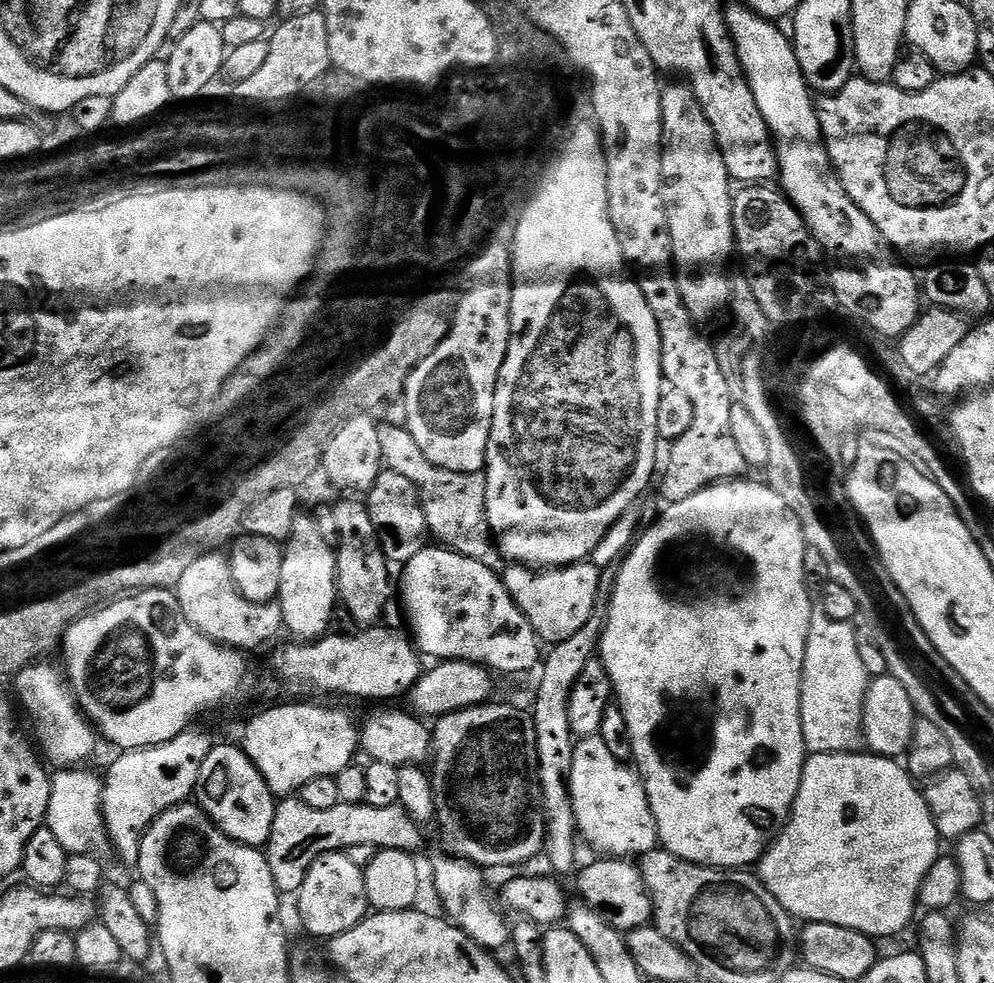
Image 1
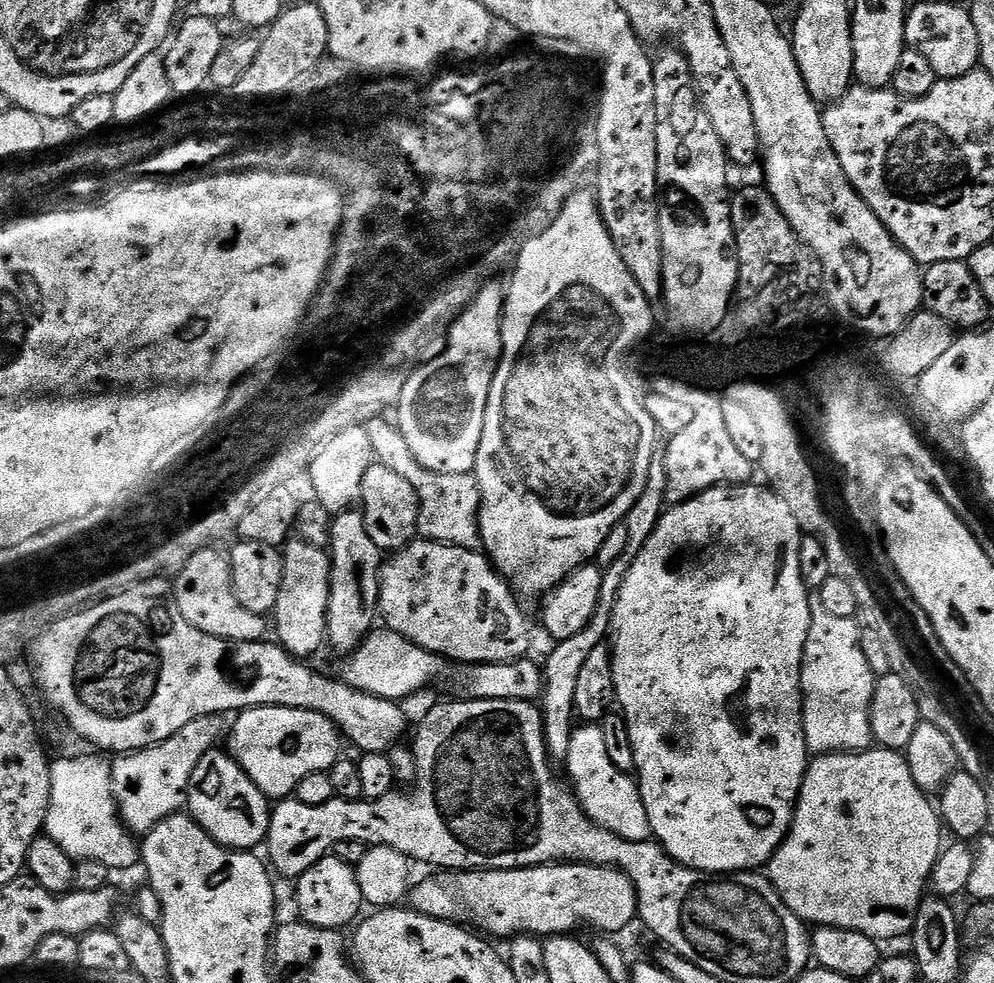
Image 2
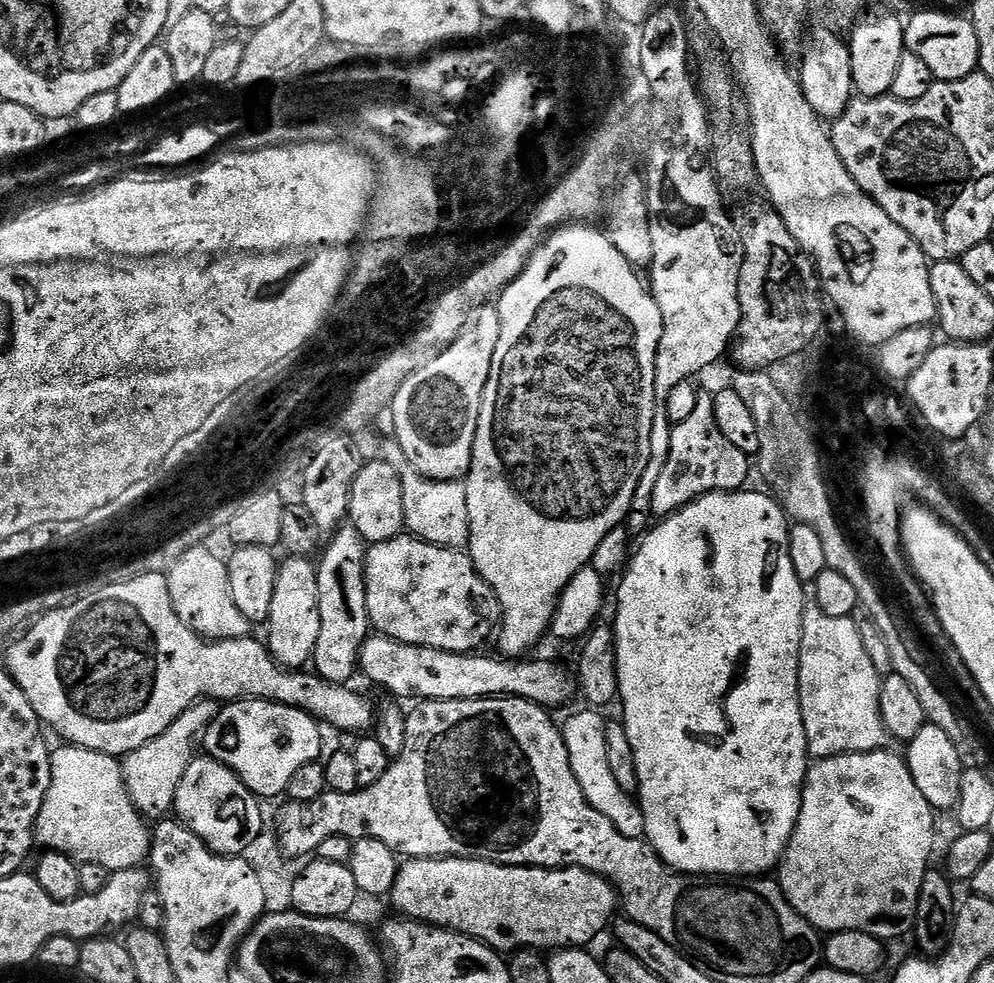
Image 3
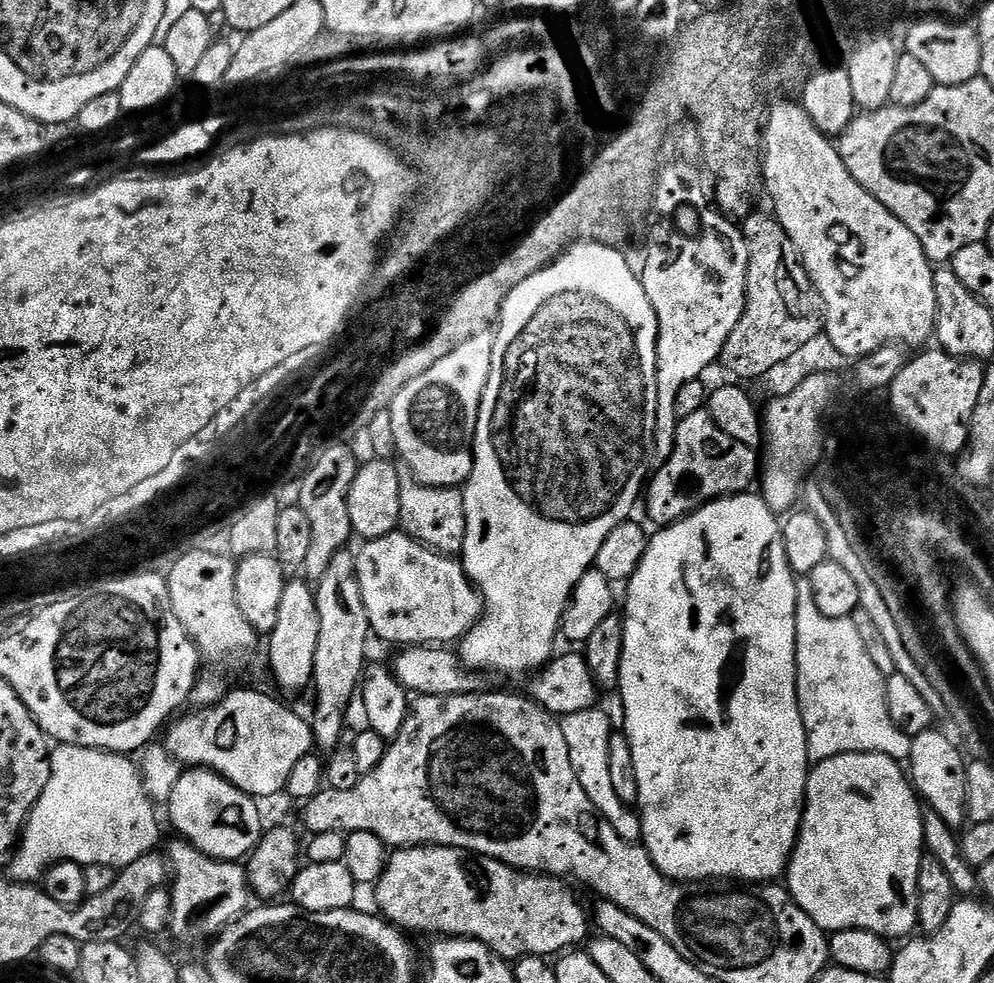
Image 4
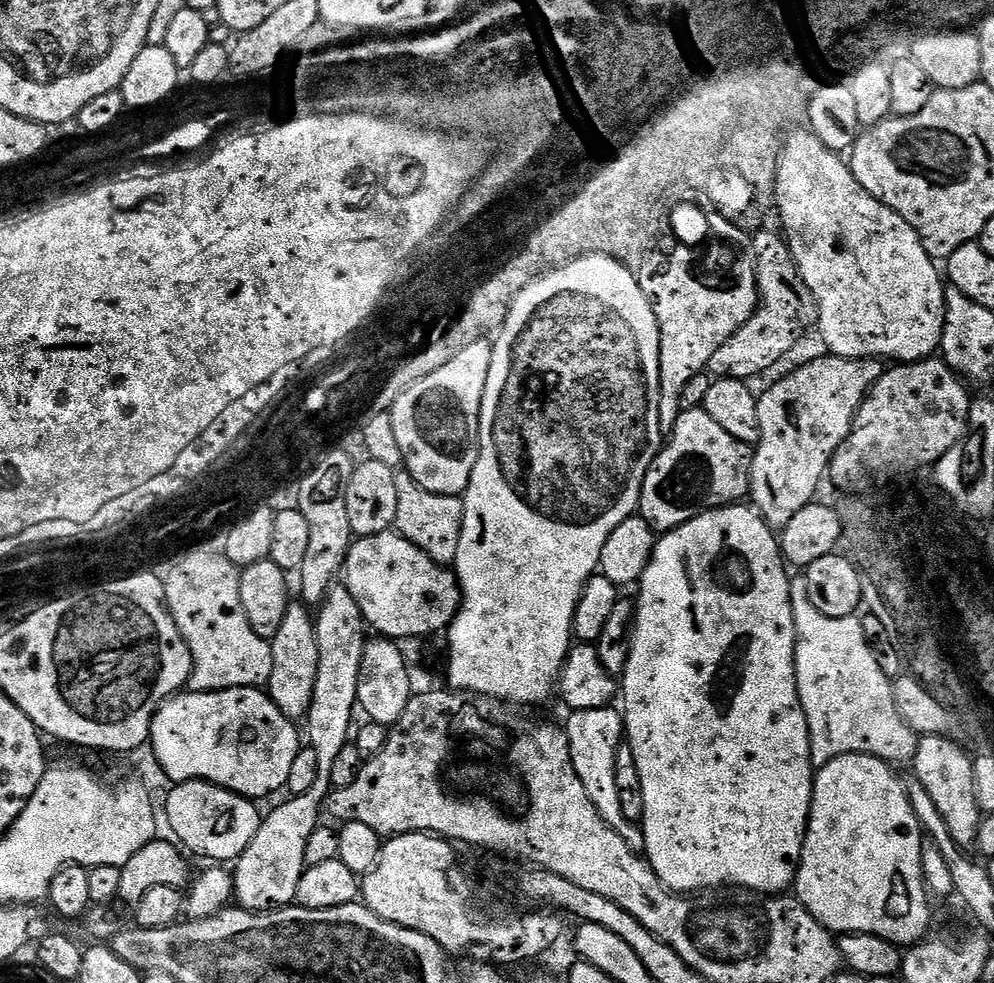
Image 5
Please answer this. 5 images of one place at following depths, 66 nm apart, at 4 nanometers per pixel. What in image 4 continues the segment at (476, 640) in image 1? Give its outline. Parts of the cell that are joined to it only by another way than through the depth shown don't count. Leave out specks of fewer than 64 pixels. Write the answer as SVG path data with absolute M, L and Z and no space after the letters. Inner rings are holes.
M400 530L359 546L357 580L376 640L399 646L452 646L484 615L484 598L459 559L443 556Z

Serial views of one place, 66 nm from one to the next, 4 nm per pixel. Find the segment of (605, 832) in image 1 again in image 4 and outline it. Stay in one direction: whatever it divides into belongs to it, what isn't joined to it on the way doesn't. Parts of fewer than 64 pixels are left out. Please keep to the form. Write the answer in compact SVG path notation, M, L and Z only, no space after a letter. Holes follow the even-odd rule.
M597 706L590 710L578 710L578 714L570 714L560 720L562 734L566 734L566 746L570 746L570 766L574 766L574 774L578 774L578 782L582 782L582 790L594 802L597 812L605 816L618 830L623 840L639 841L642 837L640 817L629 805L623 804L614 790L610 776L610 740L614 733L612 720Z

